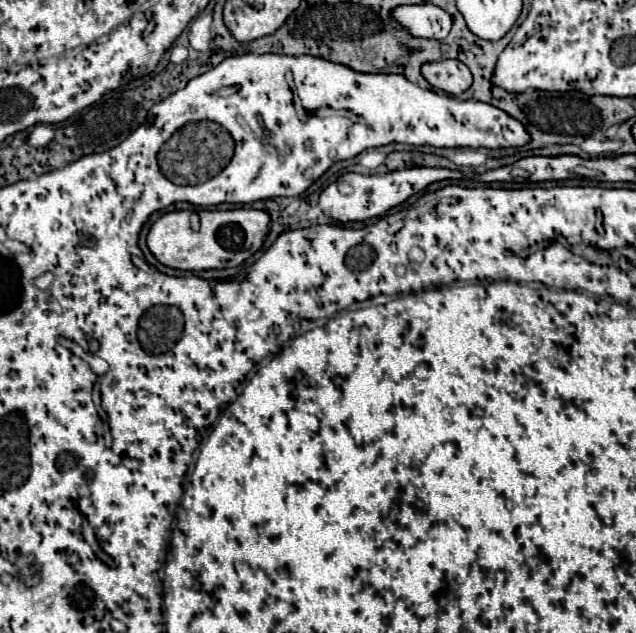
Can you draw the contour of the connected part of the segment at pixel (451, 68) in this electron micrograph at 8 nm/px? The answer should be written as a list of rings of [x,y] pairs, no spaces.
[[[458,60],[426,64],[426,66],[422,66],[422,76],[434,88],[440,88],[452,96],[458,96],[460,92],[464,92],[472,82],[472,74],[470,74],[468,66]]]

